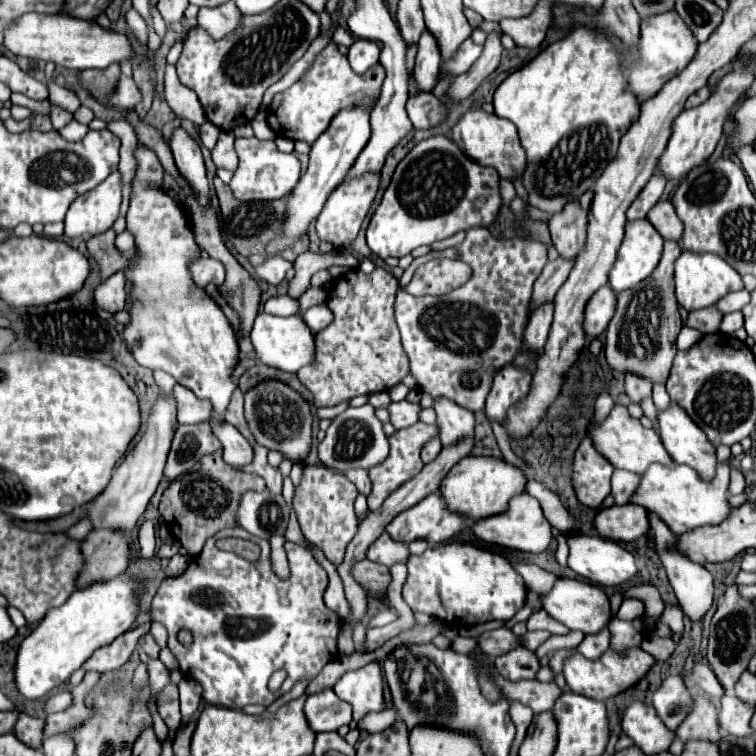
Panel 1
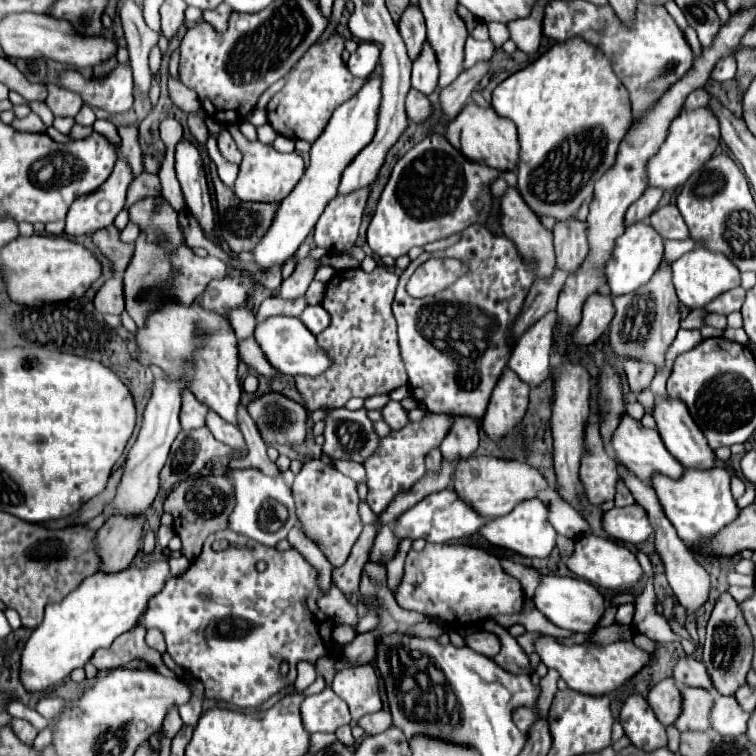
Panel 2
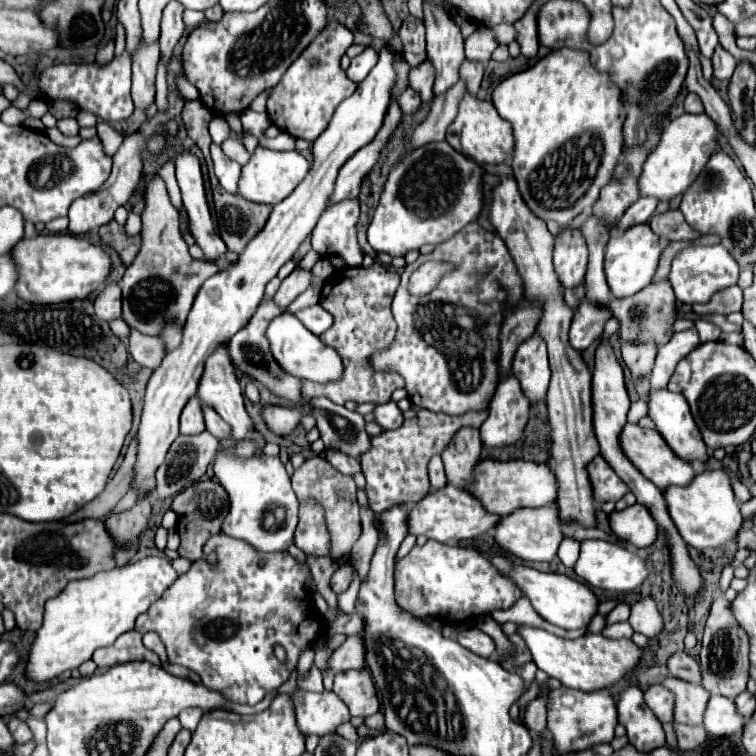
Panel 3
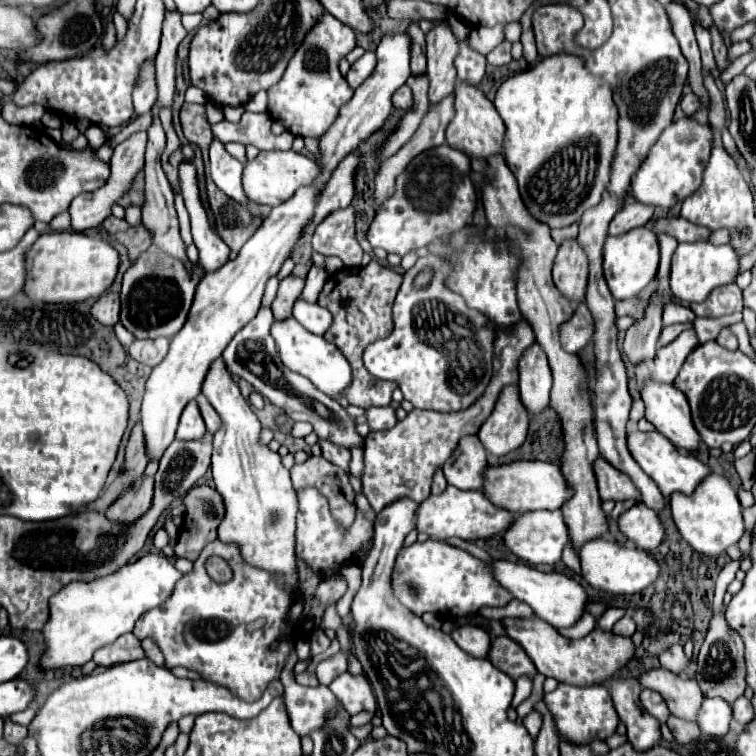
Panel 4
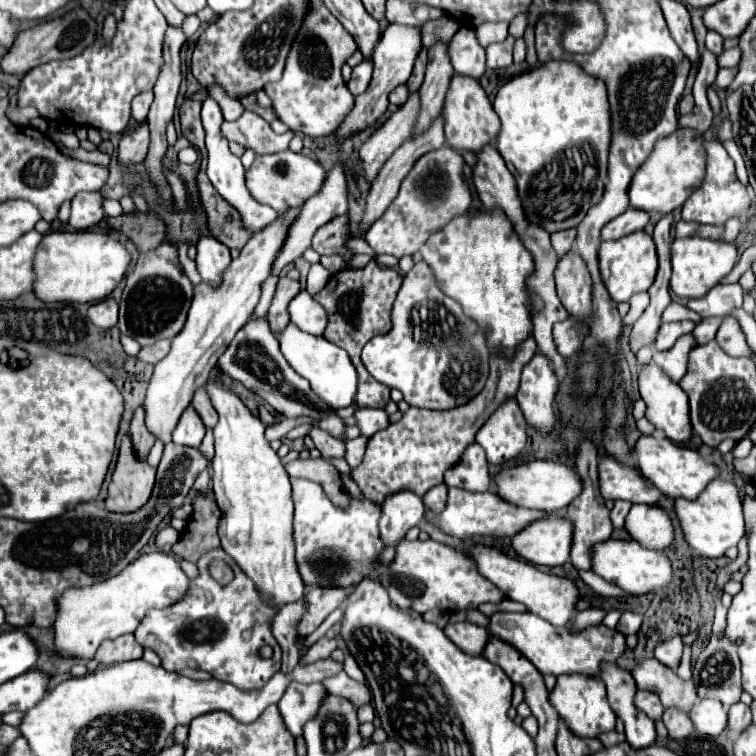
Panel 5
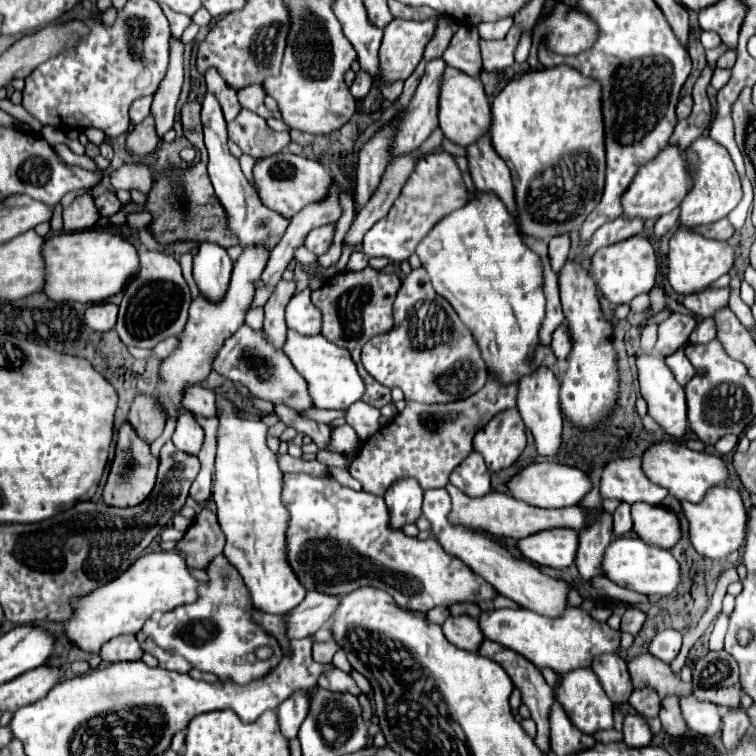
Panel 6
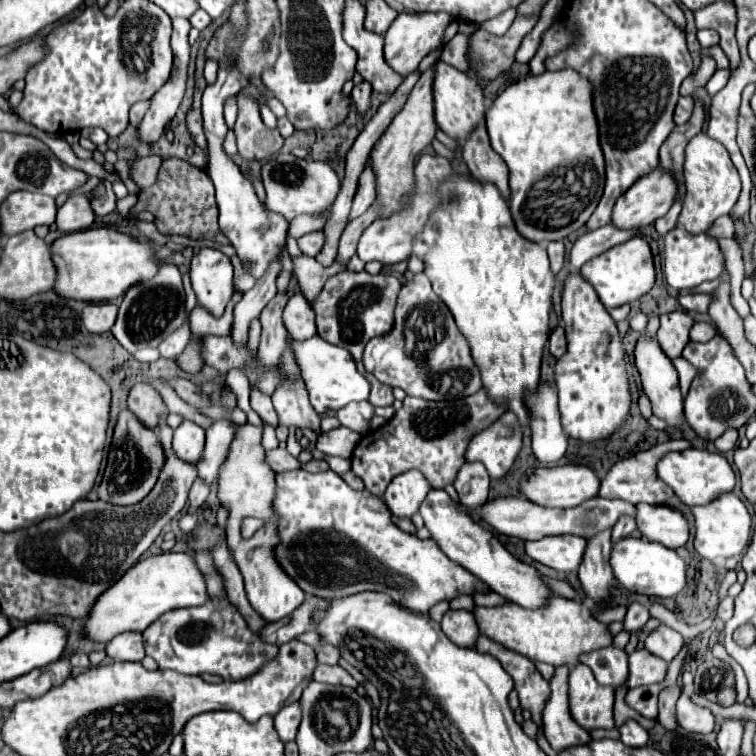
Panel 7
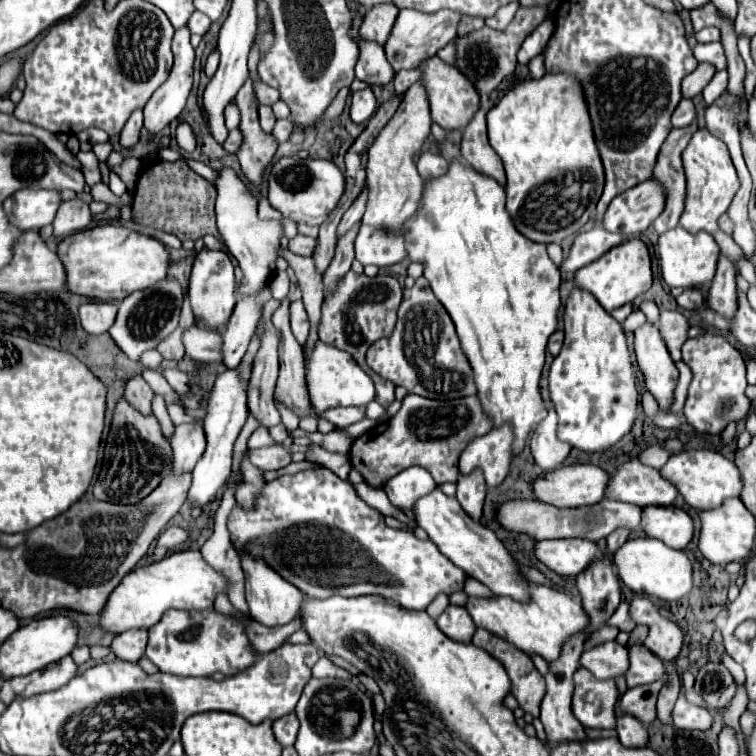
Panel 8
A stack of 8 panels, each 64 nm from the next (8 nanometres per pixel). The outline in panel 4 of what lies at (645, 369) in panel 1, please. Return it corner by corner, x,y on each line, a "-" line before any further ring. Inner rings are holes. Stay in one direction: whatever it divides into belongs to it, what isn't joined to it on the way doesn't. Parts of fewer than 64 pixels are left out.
640,298
620,300
620,302
616,302
616,316
630,316
636,324
636,322
644,320
648,306
650,306
650,300
640,300

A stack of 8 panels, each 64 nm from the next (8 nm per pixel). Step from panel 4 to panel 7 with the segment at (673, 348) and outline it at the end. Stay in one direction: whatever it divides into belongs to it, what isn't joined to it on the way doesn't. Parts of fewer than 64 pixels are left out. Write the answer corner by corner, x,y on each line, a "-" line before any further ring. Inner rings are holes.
682,356
674,358
674,360
672,360
672,366
674,366
674,368
676,368
676,372
678,372
682,394
686,394
686,392
688,392
688,388
690,388
690,382
692,382
692,378
698,374
698,370
696,370
688,360
684,360

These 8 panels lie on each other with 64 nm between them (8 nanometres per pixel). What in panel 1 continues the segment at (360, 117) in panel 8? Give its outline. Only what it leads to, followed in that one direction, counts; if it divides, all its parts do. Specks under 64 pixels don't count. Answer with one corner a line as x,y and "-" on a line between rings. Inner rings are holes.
354,40
354,44
350,46
350,52
348,52
348,60
350,60
350,66
356,68
356,72
364,74
370,66
374,66
378,62
378,56
380,56
380,48
376,42
372,40

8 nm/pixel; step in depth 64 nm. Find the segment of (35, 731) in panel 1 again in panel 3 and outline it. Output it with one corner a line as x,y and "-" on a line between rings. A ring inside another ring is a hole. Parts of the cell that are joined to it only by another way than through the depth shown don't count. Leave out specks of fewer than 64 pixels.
12,716
8,720
8,728
10,728
16,744
26,744
28,740
32,740
32,730
28,728
28,724
24,720
18,720
16,716

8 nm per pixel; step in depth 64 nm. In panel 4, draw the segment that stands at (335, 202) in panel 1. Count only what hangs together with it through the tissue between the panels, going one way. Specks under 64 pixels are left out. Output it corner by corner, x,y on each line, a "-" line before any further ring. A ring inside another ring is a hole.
352,206
330,212
314,230
312,248
324,256
338,256
348,268
360,266
364,250
354,234
356,210

